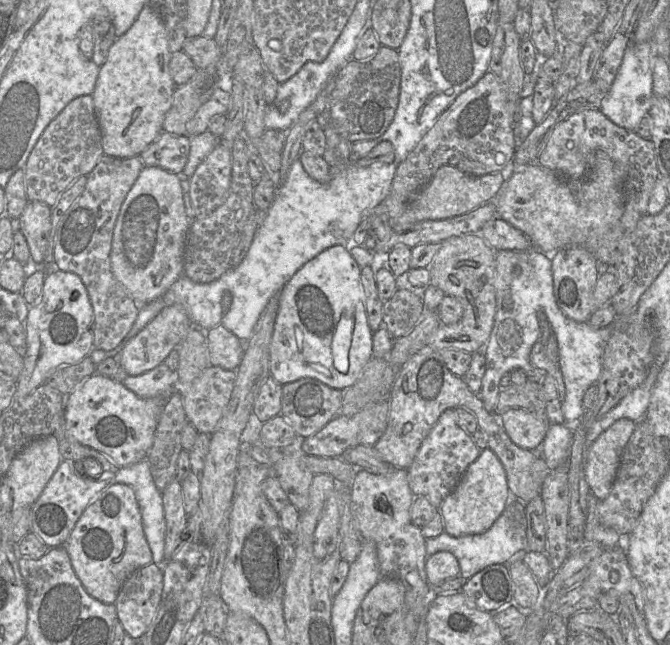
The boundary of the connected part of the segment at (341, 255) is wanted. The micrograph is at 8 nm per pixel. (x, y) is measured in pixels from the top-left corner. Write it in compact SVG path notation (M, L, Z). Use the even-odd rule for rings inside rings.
M341 245L332 246L315 258L307 262L301 269L299 269L294 276L286 283L281 289L279 296L279 309L275 321L274 331L270 343L270 361L269 369L270 376L275 379L281 385L294 382L301 378L313 378L323 384L334 388L336 390L347 390L353 386L364 368L373 356L373 332L369 327L367 320L367 313L365 309L365 303L363 299L363 288L361 283L361 267L352 257L350 252Z

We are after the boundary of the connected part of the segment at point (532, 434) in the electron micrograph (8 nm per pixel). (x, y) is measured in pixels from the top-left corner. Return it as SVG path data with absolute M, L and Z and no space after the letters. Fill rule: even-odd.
M510 409L499 421L514 444L526 450L538 448L550 426L546 415L536 415L525 409Z

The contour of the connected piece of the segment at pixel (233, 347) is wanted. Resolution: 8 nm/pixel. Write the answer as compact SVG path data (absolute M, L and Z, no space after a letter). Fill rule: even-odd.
M215 327L205 332L211 366L236 370L244 355L245 342L224 327Z

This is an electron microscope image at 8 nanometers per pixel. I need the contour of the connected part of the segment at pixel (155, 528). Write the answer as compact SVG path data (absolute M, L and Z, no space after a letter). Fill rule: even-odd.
M147 459L118 469L115 483L130 486L139 505L146 541L152 552L152 562L165 563L164 544L166 524L161 492L156 488Z

